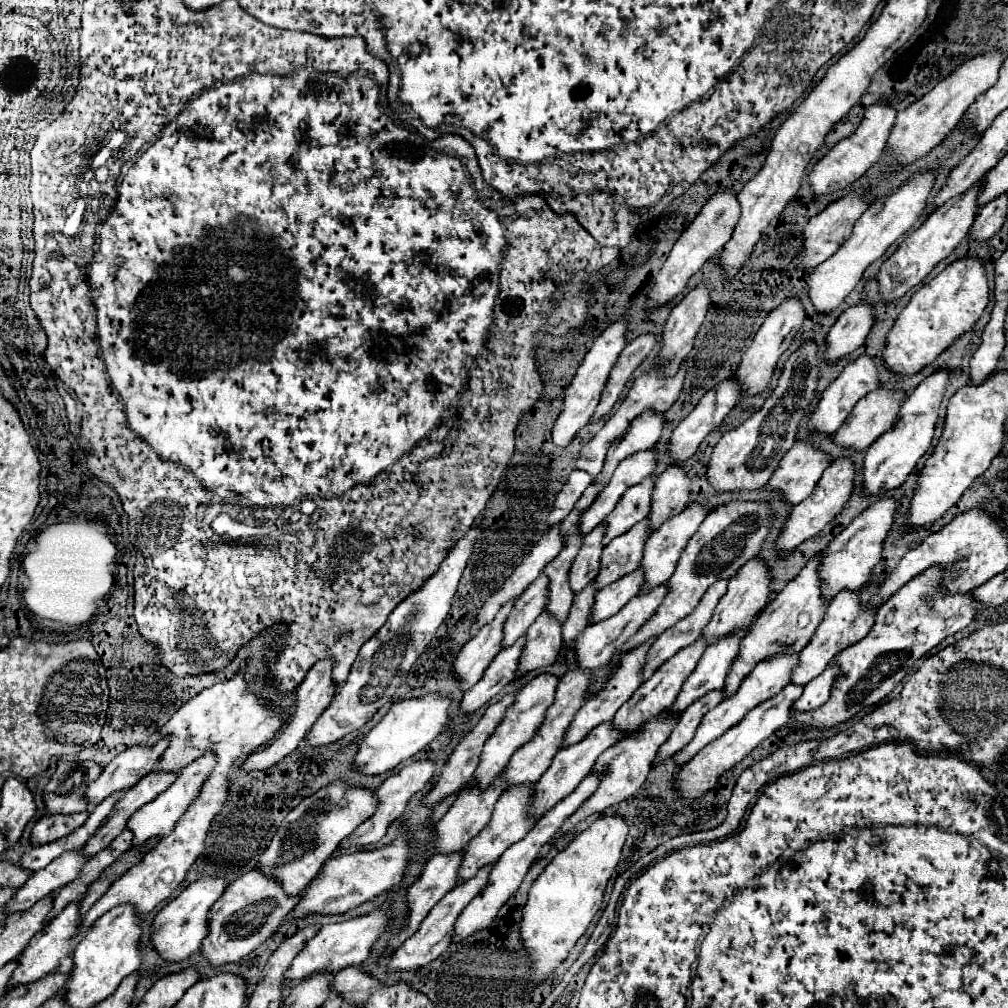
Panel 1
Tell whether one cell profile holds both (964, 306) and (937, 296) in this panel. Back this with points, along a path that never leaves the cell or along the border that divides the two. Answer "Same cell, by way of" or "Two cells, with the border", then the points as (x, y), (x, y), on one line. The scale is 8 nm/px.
Same cell, by way of (950, 305)

